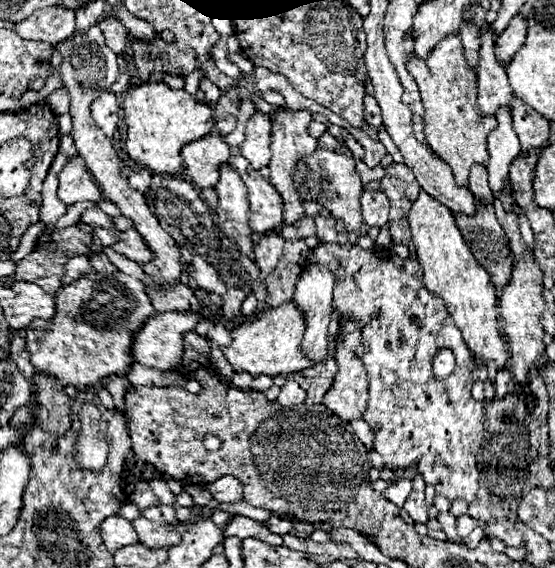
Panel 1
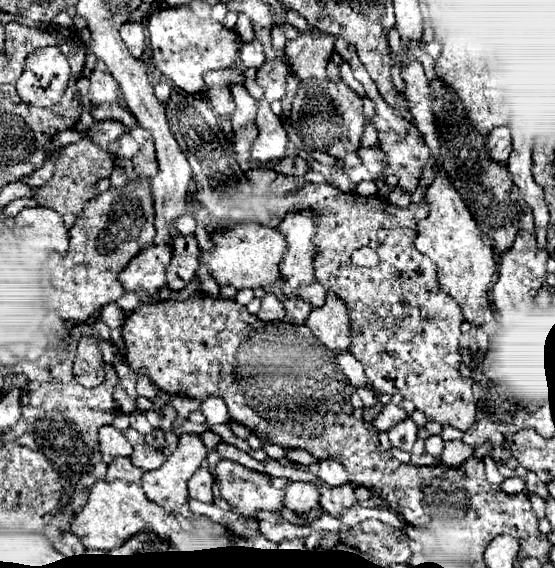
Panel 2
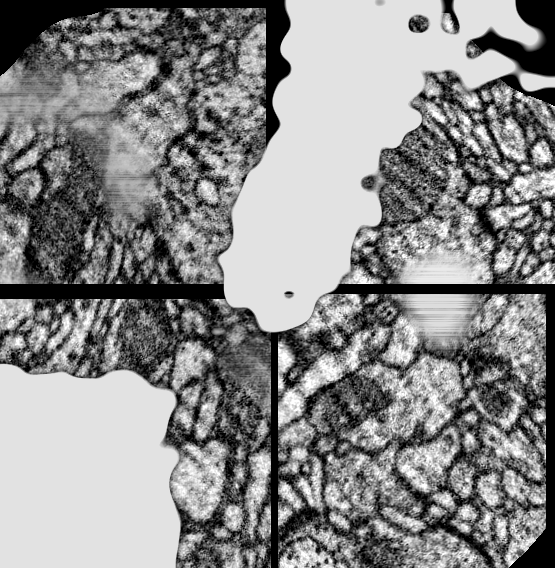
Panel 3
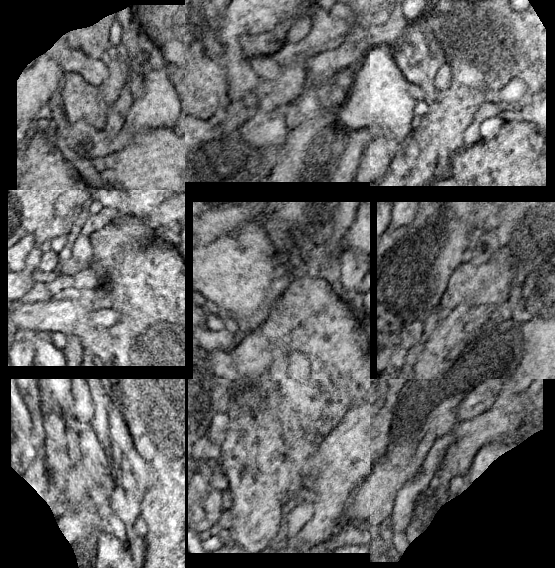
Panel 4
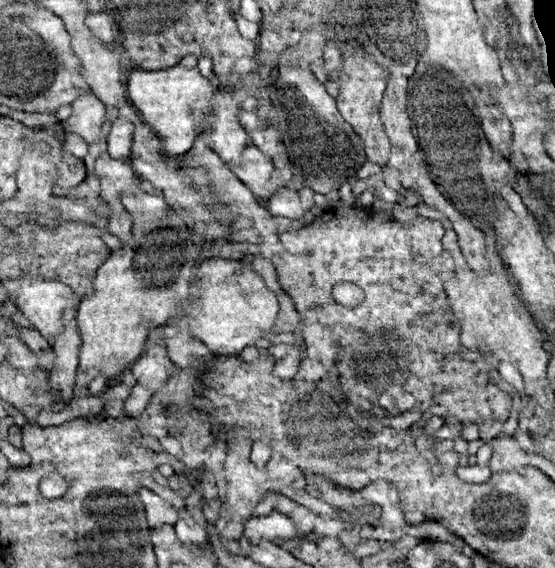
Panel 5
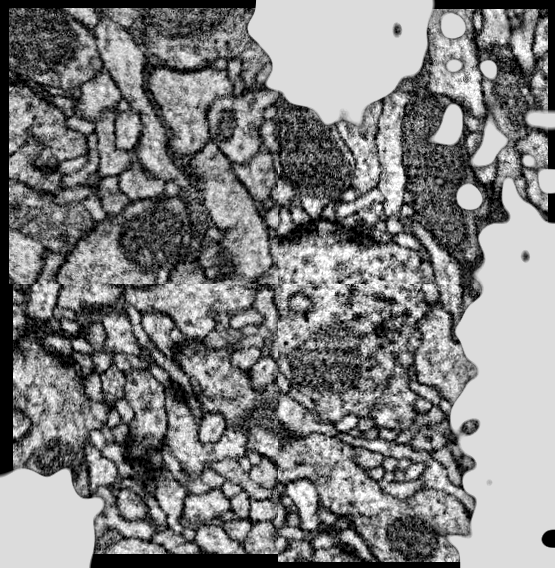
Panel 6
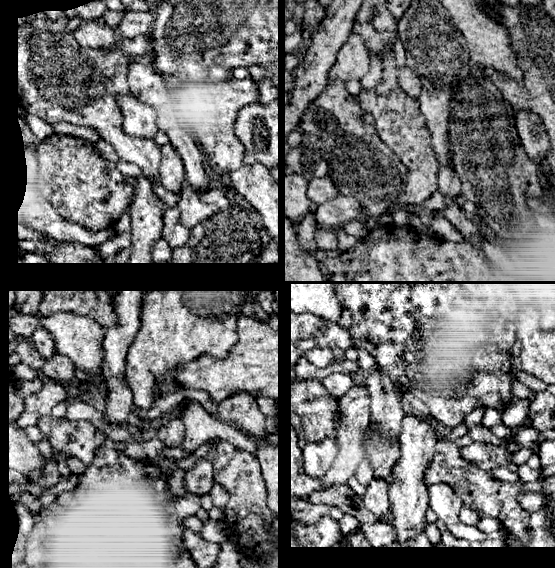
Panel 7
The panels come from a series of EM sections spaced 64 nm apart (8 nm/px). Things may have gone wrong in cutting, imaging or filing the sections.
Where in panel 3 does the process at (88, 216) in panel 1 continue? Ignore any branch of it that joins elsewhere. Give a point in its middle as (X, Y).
(310, 488)

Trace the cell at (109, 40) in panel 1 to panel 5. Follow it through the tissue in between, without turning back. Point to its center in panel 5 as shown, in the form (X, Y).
(99, 25)

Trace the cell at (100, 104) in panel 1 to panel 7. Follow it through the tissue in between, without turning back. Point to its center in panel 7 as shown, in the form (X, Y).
(173, 172)

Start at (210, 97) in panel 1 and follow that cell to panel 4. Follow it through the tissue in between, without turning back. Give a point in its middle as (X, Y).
(411, 152)

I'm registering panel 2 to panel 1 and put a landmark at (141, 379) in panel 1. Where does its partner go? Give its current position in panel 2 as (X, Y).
(136, 302)

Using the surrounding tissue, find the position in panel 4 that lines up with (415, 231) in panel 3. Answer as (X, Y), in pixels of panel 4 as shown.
(165, 304)

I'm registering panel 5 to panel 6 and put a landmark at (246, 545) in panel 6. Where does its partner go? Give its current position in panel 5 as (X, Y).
(312, 562)

